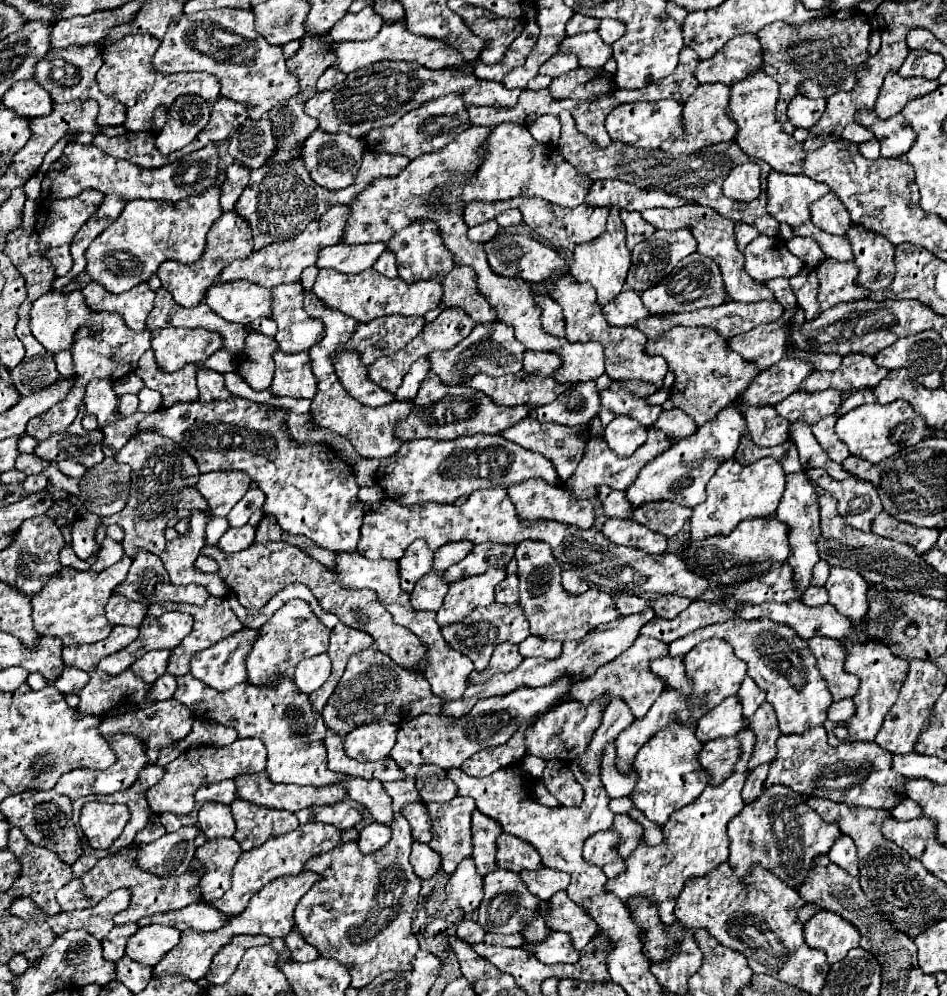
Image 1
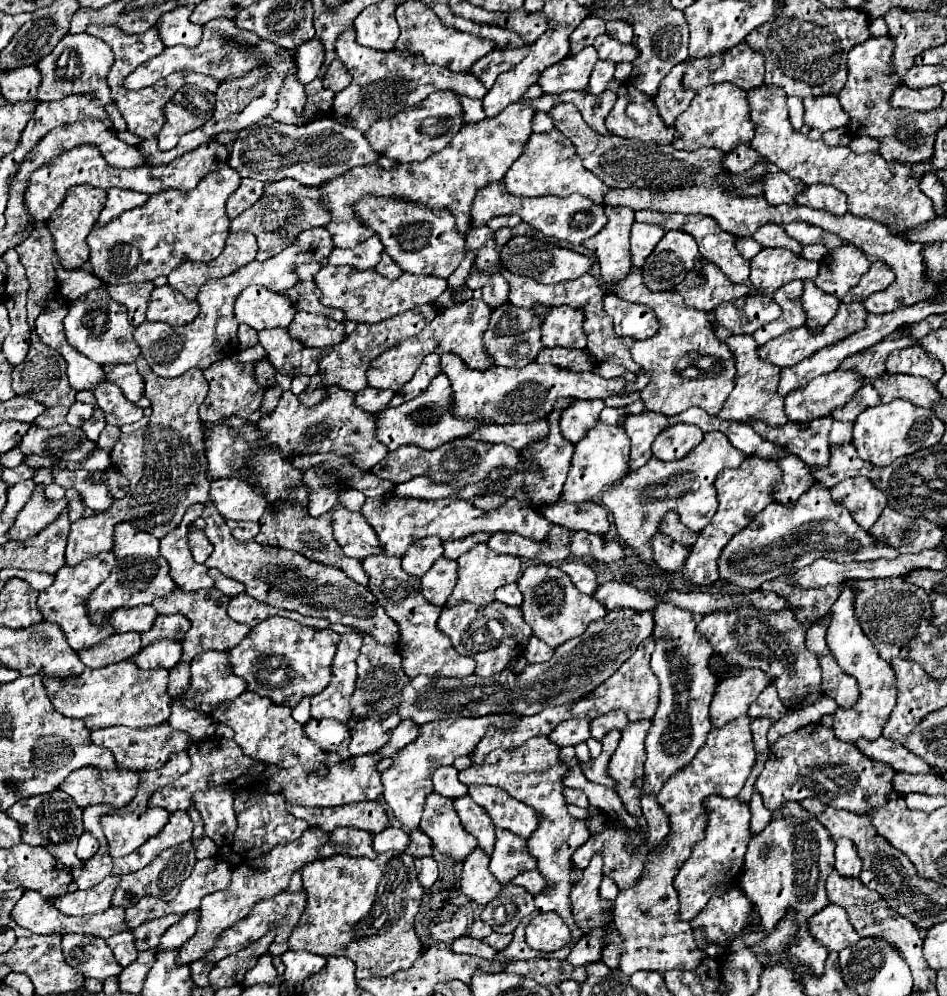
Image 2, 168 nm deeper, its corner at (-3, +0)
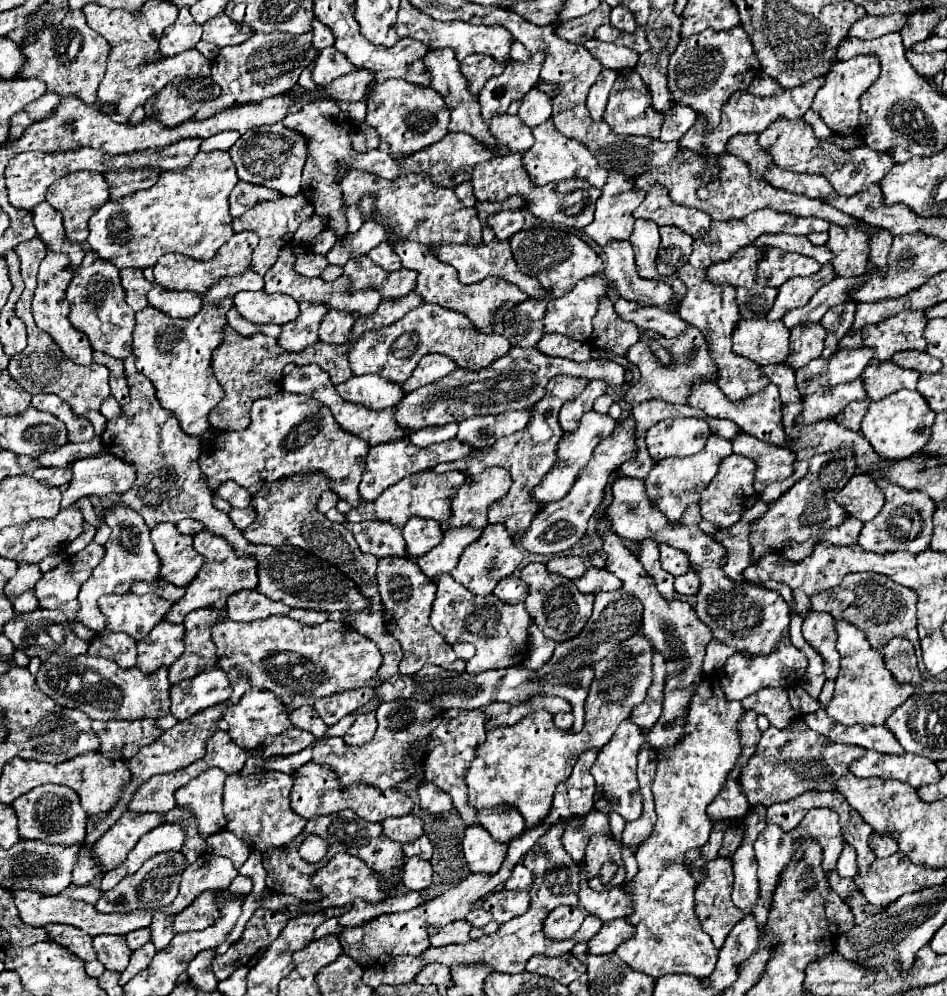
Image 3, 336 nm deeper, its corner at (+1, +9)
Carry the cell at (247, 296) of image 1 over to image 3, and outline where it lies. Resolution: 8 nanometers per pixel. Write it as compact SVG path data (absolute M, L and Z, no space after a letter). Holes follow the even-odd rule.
M241 291L235 295L237 311L255 325L285 325L299 315L299 303L289 295L269 295L265 291Z

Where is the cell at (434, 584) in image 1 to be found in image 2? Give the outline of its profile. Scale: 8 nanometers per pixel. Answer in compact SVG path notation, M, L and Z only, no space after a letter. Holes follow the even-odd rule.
M439 558L431 566L431 570L421 578L421 592L429 602L443 606L449 594L453 592L455 582L457 582L457 562Z

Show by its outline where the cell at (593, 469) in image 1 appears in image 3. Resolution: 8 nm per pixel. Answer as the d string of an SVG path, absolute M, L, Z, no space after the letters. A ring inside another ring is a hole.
M589 411L583 415L579 429L575 433L565 433L561 437L561 445L557 447L557 465L553 465L553 473L549 473L549 477L545 477L545 481L541 481L541 485L537 485L537 489L533 489L533 497L537 497L537 503L541 505L541 509L557 499L563 499L569 489L573 487L573 481L579 473L579 469L583 469L589 463L589 457L593 455L593 449L613 433L613 429L617 427L617 421L611 419L609 415L601 415L595 411Z

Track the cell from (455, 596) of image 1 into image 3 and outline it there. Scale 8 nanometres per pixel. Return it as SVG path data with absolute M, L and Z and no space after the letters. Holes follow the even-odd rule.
M487 525L481 539L471 543L463 551L463 555L459 559L459 565L453 569L451 575L453 575L455 581L465 585L471 593L489 595L489 593L493 593L497 581L501 581L503 577L509 577L509 575L515 573L515 569L519 567L521 561L523 561L523 553L515 545L515 541L509 537L507 529L503 525Z

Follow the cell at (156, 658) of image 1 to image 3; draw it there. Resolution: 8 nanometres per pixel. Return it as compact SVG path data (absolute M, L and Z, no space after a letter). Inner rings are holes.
M161 621L147 637L143 637L137 643L137 651L139 651L139 655L137 655L137 667L143 673L157 673L157 669L169 667L185 651L185 641L183 639L185 639L185 627L183 625L173 625L173 623Z

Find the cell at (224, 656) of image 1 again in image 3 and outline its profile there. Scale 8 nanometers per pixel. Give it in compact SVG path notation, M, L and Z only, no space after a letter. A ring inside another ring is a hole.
M217 667L201 671L189 681L181 681L171 689L171 713L177 721L185 721L195 713L219 705L231 697L227 673Z

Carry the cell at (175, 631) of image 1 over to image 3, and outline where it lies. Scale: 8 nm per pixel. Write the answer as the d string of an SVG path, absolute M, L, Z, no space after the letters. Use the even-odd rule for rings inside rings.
M203 529L201 533L195 535L193 547L197 553L201 553L205 557L205 565L197 573L197 577L191 581L191 585L187 587L187 593L167 613L165 621L169 621L169 623L183 623L187 613L191 613L195 609L203 609L203 607L223 611L229 595L233 595L241 589L255 589L257 587L257 561L253 561L253 557L237 555L233 545L229 545L223 537L217 537L217 535L209 533L207 529Z

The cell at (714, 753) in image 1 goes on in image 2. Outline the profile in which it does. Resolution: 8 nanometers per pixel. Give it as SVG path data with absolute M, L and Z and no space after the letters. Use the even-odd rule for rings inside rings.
M741 716L723 728L713 728L705 746L697 752L693 762L669 778L669 782L665 782L659 792L657 802L669 816L671 824L667 838L669 842L659 852L649 854L641 882L627 890L621 890L615 898L613 908L613 922L625 938L625 948L621 954L621 972L625 976L631 976L637 970L695 970L703 958L703 952L697 948L689 924L679 924L677 920L679 902L673 888L673 878L681 864L689 858L691 846L703 838L707 822L703 812L703 798L709 794L723 798L737 796L755 764L749 722L749 716Z

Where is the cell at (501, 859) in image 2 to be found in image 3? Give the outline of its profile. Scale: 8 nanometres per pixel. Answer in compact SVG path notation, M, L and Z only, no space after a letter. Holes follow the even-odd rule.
M501 805L491 809L477 811L477 823L483 825L497 841L509 843L513 837L519 837L525 831L525 821L517 809L501 809Z

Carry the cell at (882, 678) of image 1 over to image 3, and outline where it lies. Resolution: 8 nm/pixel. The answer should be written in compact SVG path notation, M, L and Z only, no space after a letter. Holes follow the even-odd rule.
M835 621L837 629L837 651L841 655L841 671L837 675L835 695L831 703L825 707L827 715L841 725L883 725L895 707L899 707L907 697L915 693L915 685L897 683L897 679L889 673L883 663L883 655L873 651L865 635L851 623Z

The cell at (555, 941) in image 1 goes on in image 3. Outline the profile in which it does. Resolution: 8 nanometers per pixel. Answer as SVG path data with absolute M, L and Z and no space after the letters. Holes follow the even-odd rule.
M625 919L605 921L601 931L589 939L589 951L595 955L613 953L617 945L621 945L621 941L627 941L629 937L633 937L633 925L629 927L629 921Z

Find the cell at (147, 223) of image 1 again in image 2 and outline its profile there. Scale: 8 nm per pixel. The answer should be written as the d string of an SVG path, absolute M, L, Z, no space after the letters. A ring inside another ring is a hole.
M225 164L209 172L191 192L165 190L161 194L153 194L143 206L135 206L107 226L91 230L87 244L91 250L89 262L93 266L93 274L105 284L119 286L167 276L187 260L215 260L225 246L231 224L225 212L225 202L229 194L239 188L239 182L241 176L237 170Z

